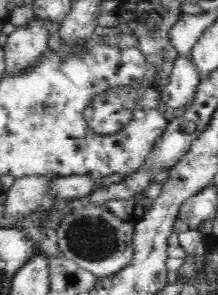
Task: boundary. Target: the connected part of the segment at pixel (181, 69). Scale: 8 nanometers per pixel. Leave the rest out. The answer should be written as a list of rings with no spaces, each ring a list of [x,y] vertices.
[[[179,57],[174,61],[170,80],[159,93],[161,101],[168,107],[179,109],[194,101],[200,84],[199,73],[190,59]]]

